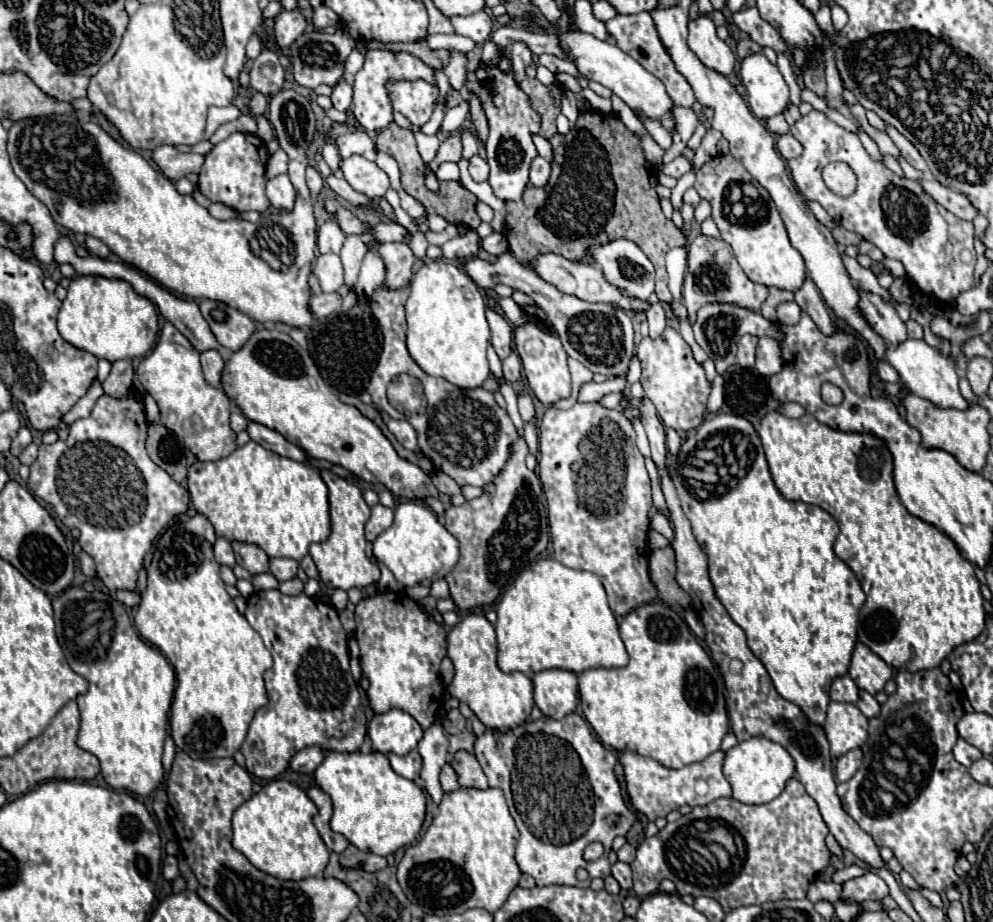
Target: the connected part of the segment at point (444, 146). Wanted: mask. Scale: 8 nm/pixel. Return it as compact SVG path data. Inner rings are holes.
M448 137L444 143L440 143L440 149L428 167L432 167L432 171L436 171L438 165L442 165L446 161L456 163L460 159L462 159L462 141L458 137Z

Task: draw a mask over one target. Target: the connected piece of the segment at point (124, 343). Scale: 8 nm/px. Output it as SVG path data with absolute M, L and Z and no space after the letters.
M76 275L58 313L58 331L70 345L114 363L118 359L144 357L152 349L158 333L158 315L156 307L126 281Z

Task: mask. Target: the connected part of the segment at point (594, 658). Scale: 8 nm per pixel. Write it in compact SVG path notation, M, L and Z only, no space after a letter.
M538 559L534 565L524 569L500 595L496 613L498 667L504 673L520 671L524 675L534 675L544 669L566 669L572 673L582 673L586 669L598 667L624 667L628 663L628 653L618 635L618 623L606 601L606 591L594 573L570 569L554 559Z

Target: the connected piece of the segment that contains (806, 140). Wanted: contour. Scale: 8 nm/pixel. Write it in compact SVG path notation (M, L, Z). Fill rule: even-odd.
M812 109L790 127L790 133L804 147L800 157L788 161L788 167L798 191L806 199L818 201L842 227L874 243L884 253L884 257L902 261L906 277L918 287L922 295L936 297L942 305L952 307L954 299L962 291L974 287L974 239L970 241L968 233L962 231L960 225L950 225L938 203L922 189L920 181L900 177L886 169L884 163L874 161L866 153L856 133L842 129L822 111ZM832 161L844 161L856 173L858 187L854 195L840 197L826 187L822 169Z

